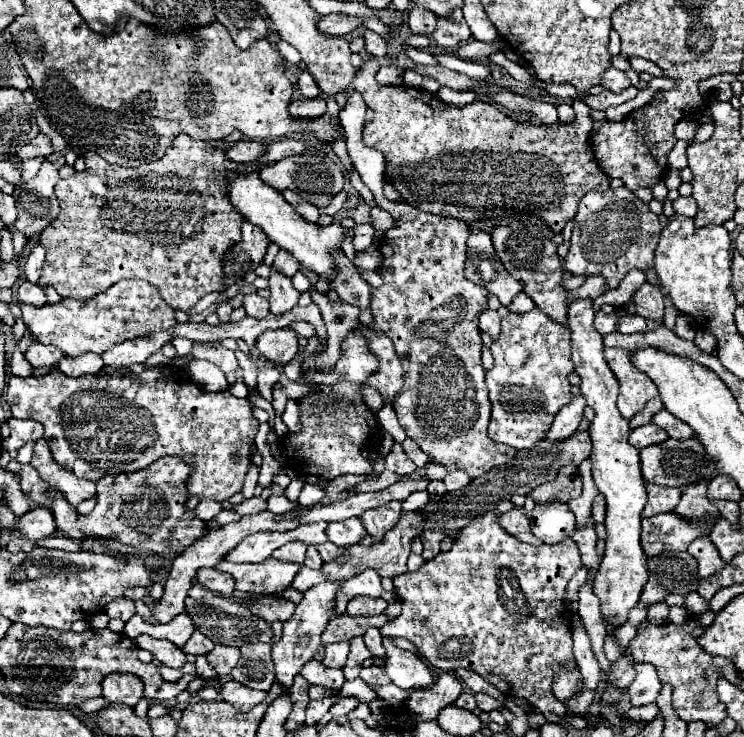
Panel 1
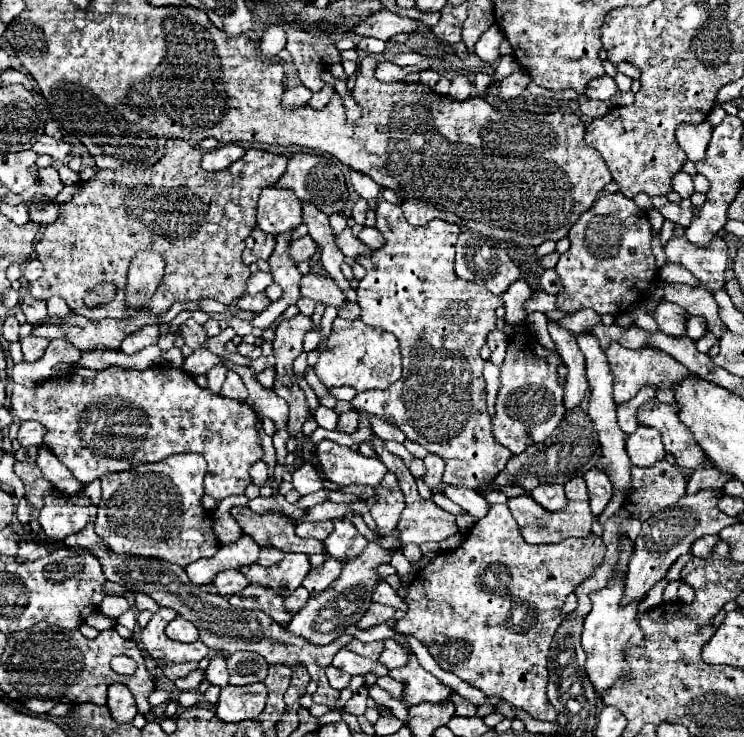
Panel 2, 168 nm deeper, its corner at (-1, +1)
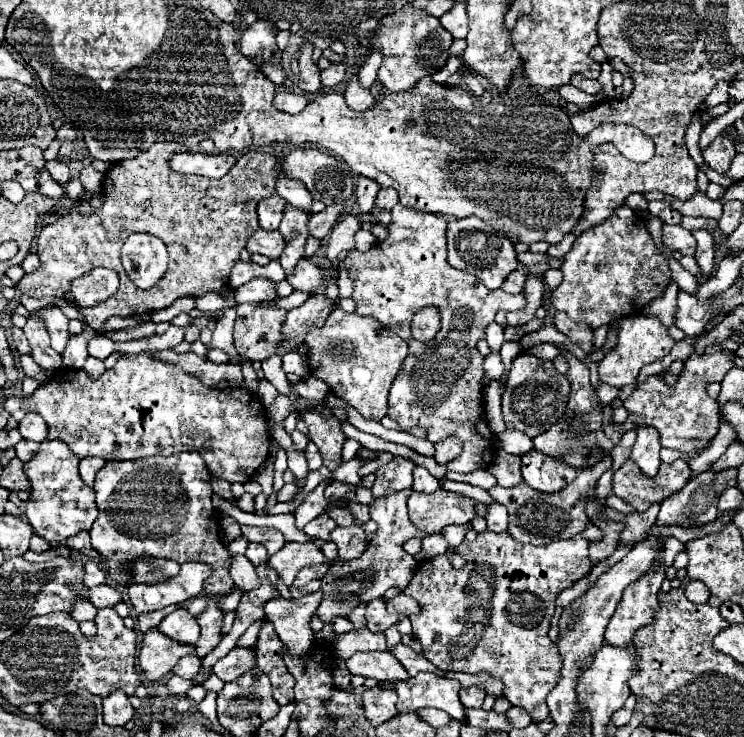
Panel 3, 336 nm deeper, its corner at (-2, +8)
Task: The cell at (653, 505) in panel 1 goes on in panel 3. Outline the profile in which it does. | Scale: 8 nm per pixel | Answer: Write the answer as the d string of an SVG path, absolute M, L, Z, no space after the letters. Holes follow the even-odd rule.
M681 458L673 464L663 462L653 478L645 476L633 460L625 460L613 476L613 492L637 512L645 512L651 504L663 502L669 494L681 490L689 482L689 476L689 464Z

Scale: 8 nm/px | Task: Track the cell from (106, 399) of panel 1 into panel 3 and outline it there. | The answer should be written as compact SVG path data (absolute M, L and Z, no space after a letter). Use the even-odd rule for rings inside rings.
M141 352L137 354L121 353L121 357L117 362L117 365L111 370L105 370L99 378L91 378L89 374L85 372L67 372L67 378L51 378L47 384L39 386L31 396L25 396L23 398L25 406L37 414L43 416L43 420L47 422L49 426L49 432L47 436L49 438L57 438L57 440L63 440L69 450L77 456L77 458L89 458L89 456L97 456L97 458L103 458L103 460L135 460L135 458L145 458L145 456L169 456L169 454L175 454L175 452L183 452L183 450L195 450L203 456L203 460L207 462L207 468L209 472L215 476L215 478L221 478L221 480L227 480L227 482L247 482L259 468L261 464L267 460L267 454L269 454L269 430L267 430L267 416L265 416L265 408L261 404L261 398L255 394L255 392L249 392L245 388L207 388L203 386L195 376L191 374L185 374L183 370L175 368L175 366L169 366L169 364L163 364L159 362L157 358L153 358L150 352Z

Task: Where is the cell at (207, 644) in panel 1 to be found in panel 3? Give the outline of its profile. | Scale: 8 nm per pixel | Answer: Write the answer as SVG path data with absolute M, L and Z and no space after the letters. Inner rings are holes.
M149 628L141 642L139 666L145 672L147 680L159 680L169 674L179 658L187 654L195 654L195 646L181 644L169 636L165 636L159 628Z

